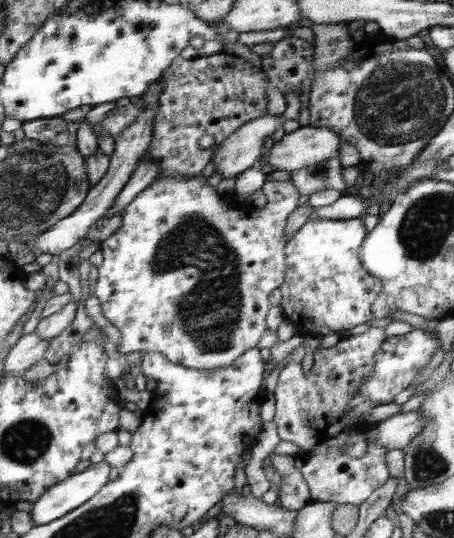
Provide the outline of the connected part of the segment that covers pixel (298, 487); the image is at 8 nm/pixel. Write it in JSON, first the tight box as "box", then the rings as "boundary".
{"box":[272,455,312,510],"boundary":[[[278,455],[272,457],[272,468],[282,475],[280,493],[277,500],[280,506],[288,510],[300,510],[308,503],[312,502],[311,492],[306,480],[302,478],[302,473],[294,467],[295,456]]]}

